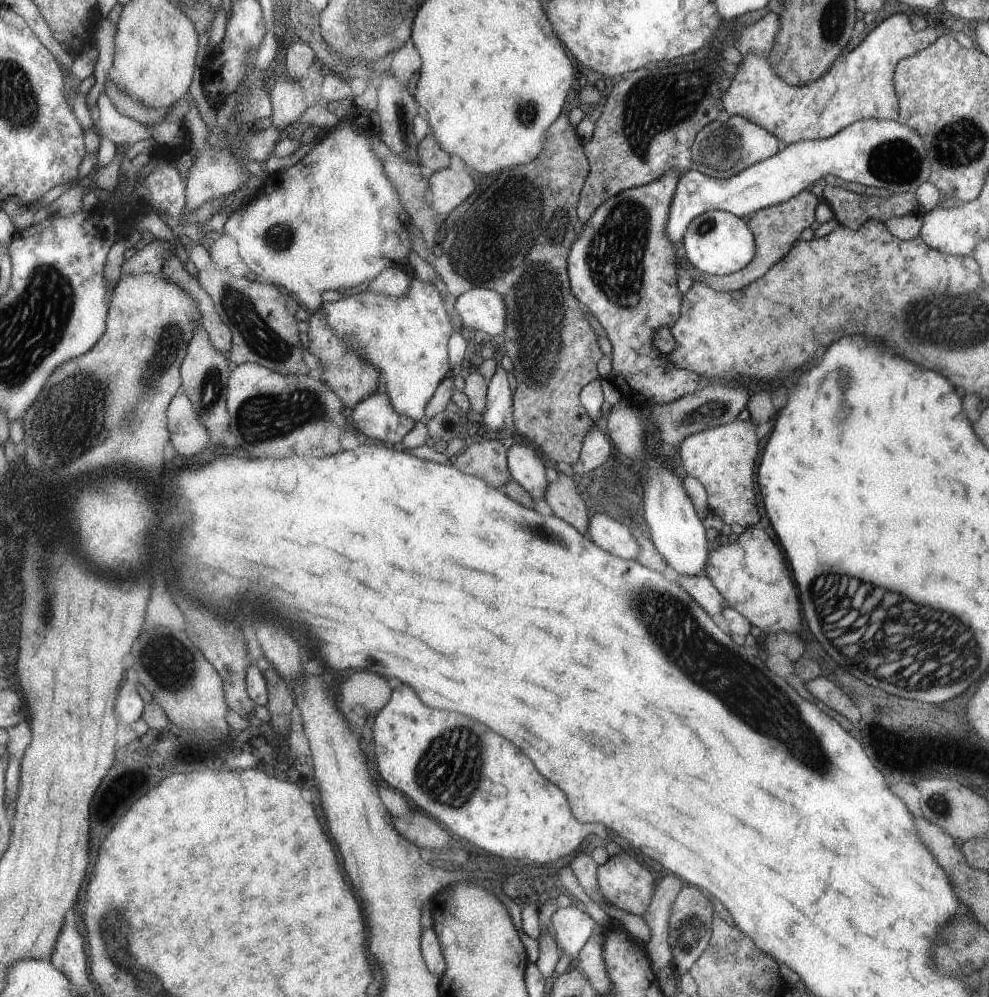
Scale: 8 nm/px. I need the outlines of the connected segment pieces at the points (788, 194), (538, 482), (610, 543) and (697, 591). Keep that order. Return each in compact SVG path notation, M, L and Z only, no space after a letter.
M860 120L840 130L834 136L822 140L791 143L779 154L758 162L739 174L726 179L714 179L691 169L679 177L678 189L672 198L671 213L668 214L666 232L668 239L675 246L683 244L686 228L700 214L712 210L722 210L736 217L745 219L758 210L771 205L781 204L799 194L802 190L811 188L817 181L823 181L827 174L833 174L849 182L864 186L885 188L893 193L915 193L920 184L931 177L930 149L923 143L923 138L908 126L902 126L896 120Z
M521 442L507 445L507 466L512 479L530 494L534 502L544 500L549 482L543 460L536 456L536 451Z
M593 514L587 532L591 542L597 546L604 546L604 550L620 558L636 560L640 552L640 544L630 532L630 528L624 523L618 523L618 520L609 515Z
M679 576L678 584L688 592L688 595L704 608L707 614L722 614L728 605L720 592L712 585L707 576Z

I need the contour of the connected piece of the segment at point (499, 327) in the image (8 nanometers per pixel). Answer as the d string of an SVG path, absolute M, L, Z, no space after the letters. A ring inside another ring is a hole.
M480 286L464 292L456 300L460 327L481 330L499 340L507 326L507 299L499 291Z

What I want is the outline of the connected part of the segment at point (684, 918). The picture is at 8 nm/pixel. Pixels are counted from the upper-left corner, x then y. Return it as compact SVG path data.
M684 884L680 894L676 896L672 908L670 908L669 944L672 950L672 965L677 977L680 978L684 972L688 972L693 965L700 959L700 954L704 953L711 935L714 933L714 915L717 912L715 904L708 900L702 890L694 885Z

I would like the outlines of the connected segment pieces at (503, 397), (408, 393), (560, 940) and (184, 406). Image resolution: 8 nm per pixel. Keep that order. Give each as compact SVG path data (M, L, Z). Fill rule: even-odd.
M499 364L498 370L487 386L487 408L483 417L488 430L502 432L505 429L506 414L508 409L514 406L514 397L509 384L506 370Z
M414 277L404 296L396 298L358 289L334 302L323 301L320 310L340 340L347 342L364 362L380 370L384 376L382 390L392 410L414 422L420 421L428 400L450 370L447 345L452 326L435 286Z
M581 905L559 908L552 914L550 931L559 950L576 959L594 933L596 922Z
M180 391L168 409L171 416L171 440L178 455L194 456L207 447L210 432L200 422L199 412L186 394Z

